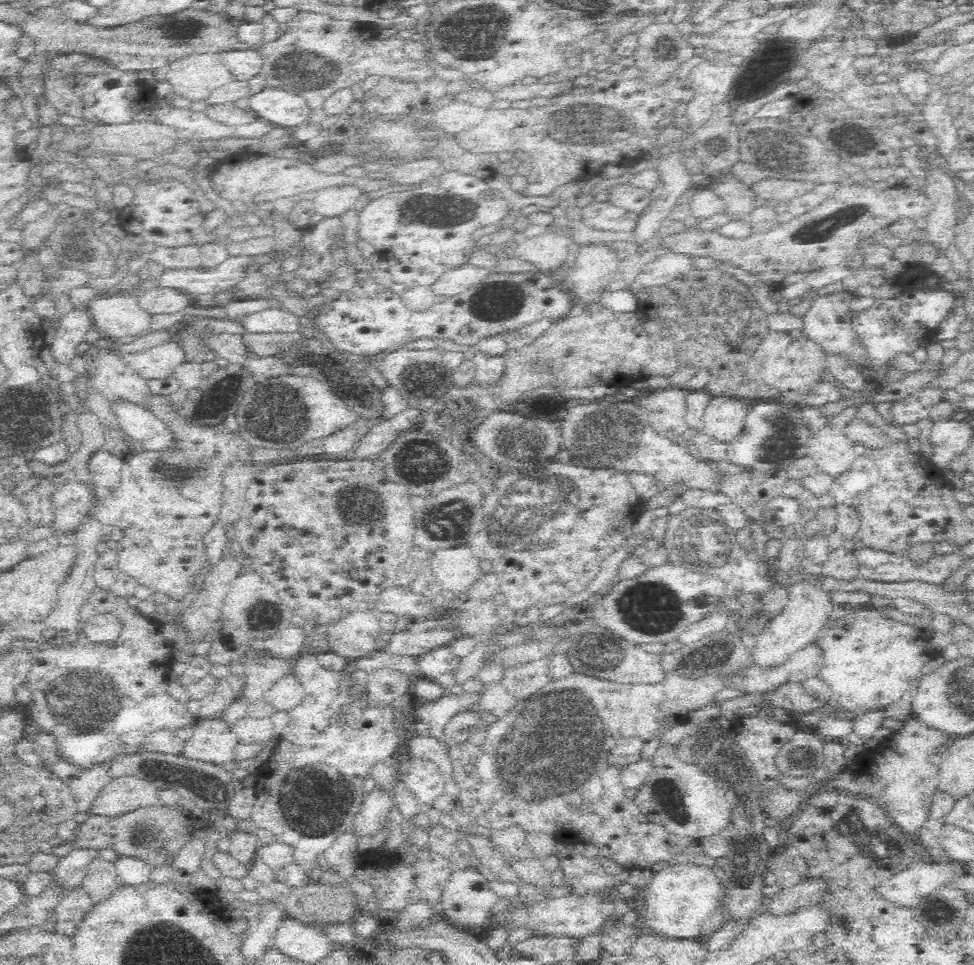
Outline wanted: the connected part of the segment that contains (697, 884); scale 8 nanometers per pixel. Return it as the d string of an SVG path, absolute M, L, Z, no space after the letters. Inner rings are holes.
M676 860L667 868L653 873L645 894L646 909L641 913L640 924L650 926L649 931L662 932L666 937L692 938L698 936L700 926L718 906L720 880L713 868L693 865L688 860Z

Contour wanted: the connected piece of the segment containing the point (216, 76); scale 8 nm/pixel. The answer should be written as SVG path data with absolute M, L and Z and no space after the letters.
M186 54L168 64L166 80L174 88L174 94L192 102L206 98L214 88L232 80L228 67L220 62L218 54Z

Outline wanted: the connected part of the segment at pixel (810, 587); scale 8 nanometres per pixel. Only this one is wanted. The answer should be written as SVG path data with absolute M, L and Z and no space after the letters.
M792 580L786 583L787 605L775 616L767 621L763 630L756 637L756 644L752 650L754 662L759 668L770 669L785 664L796 650L812 643L823 626L829 620L834 608L829 593L821 586L809 580Z

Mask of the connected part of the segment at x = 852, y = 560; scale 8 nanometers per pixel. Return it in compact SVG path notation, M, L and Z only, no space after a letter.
M843 547L829 552L826 562L821 566L821 572L823 577L830 577L844 585L862 577L855 552Z

